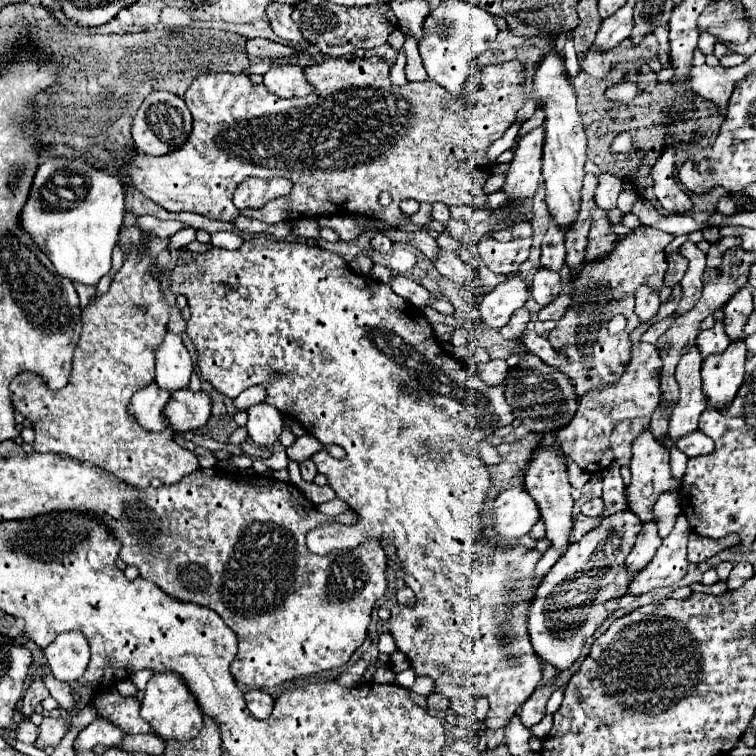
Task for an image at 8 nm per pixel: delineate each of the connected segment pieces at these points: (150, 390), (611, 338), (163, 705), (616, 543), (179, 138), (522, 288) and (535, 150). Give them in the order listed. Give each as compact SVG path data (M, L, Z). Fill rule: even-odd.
M148 384L146 388L134 392L130 400L130 412L146 430L158 432L168 426L164 416L164 406L168 404L168 400L170 400L170 392L162 392L158 384Z
M638 226L632 232L618 236L612 252L606 254L606 260L582 262L582 268L574 280L572 304L548 336L550 344L570 358L568 368L564 368L562 372L572 378L578 396L592 388L612 384L624 372L624 364L630 360L632 348L628 334L640 324L634 316L634 292L642 284L654 288L656 292L662 290L668 270L664 248L672 240L674 234L666 234L648 226ZM616 314L624 314L628 324L624 332L608 334L606 324Z
M156 672L144 690L144 700L140 708L140 716L152 726L152 730L162 736L164 740L176 738L176 740L190 740L194 738L202 728L202 710L190 692L188 684L176 674L176 672Z
M630 510L604 518L604 522L584 534L580 542L568 546L566 554L550 568L538 586L528 608L526 628L536 654L558 670L566 670L580 656L584 640L594 634L594 630L610 614L602 608L602 602L626 594L632 578L626 576L624 558L630 554L640 530L642 522Z
M152 92L138 108L132 124L132 140L136 148L148 156L162 156L182 148L192 132L192 114L186 102L170 92Z
M510 278L498 284L490 294L482 298L480 322L488 330L500 330L514 310L522 308L528 300L528 284L522 278Z
M542 128L528 132L514 150L514 160L506 172L502 192L508 198L534 198L540 184L542 166Z

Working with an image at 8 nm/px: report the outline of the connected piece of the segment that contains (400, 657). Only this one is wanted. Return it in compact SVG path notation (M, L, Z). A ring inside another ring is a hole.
M396 650L396 652L390 656L390 668L398 674L398 672L402 672L402 670L408 670L408 668L410 668L410 662L408 662L408 658L406 658L400 650Z

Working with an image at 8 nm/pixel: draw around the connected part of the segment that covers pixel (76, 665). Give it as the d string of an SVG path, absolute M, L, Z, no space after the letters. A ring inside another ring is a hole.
M80 632L60 634L46 650L46 662L54 674L54 678L62 682L76 682L90 660L88 640Z

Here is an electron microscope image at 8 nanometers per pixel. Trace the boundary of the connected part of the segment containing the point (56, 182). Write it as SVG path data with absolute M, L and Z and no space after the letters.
M60 156L42 158L20 222L62 276L84 284L98 284L110 272L112 248L118 242L124 214L124 186L118 176L82 158Z

